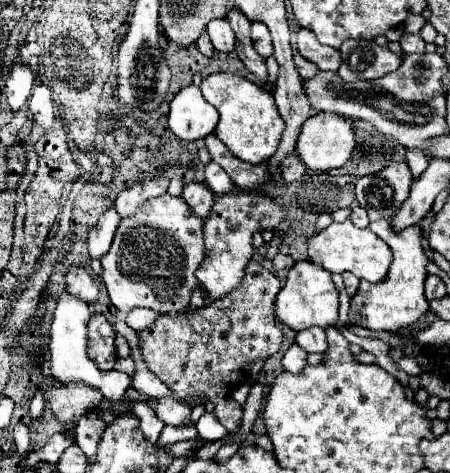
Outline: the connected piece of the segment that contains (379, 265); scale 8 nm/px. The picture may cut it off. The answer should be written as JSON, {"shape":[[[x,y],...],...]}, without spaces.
{"shape":[[[351,221],[343,223],[331,223],[325,231],[313,235],[307,241],[309,247],[309,259],[321,267],[325,267],[331,273],[345,273],[351,271],[359,279],[367,279],[369,283],[379,283],[385,279],[389,265],[393,261],[391,249],[385,241],[381,241],[373,231],[369,229],[357,229],[351,225]]]}

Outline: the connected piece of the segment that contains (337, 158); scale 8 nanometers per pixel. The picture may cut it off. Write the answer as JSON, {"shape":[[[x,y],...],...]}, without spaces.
{"shape":[[[317,113],[311,119],[307,119],[301,127],[301,135],[297,139],[297,153],[301,161],[309,169],[317,171],[327,171],[327,169],[337,169],[343,167],[355,149],[355,127],[353,121],[335,113]]]}

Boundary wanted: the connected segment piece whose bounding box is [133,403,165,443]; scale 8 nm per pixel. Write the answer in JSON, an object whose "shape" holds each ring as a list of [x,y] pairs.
{"shape":[[[139,403],[139,405],[133,405],[133,415],[139,419],[139,427],[141,427],[143,435],[151,443],[157,443],[157,439],[159,439],[165,425],[163,425],[163,421],[157,419],[155,411],[147,403]]]}

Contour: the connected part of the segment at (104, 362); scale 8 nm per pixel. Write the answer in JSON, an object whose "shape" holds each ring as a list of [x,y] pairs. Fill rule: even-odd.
{"shape":[[[93,313],[89,319],[89,343],[87,343],[87,355],[91,361],[97,363],[101,371],[111,371],[117,359],[115,347],[115,331],[113,325],[105,319],[103,313]]]}

